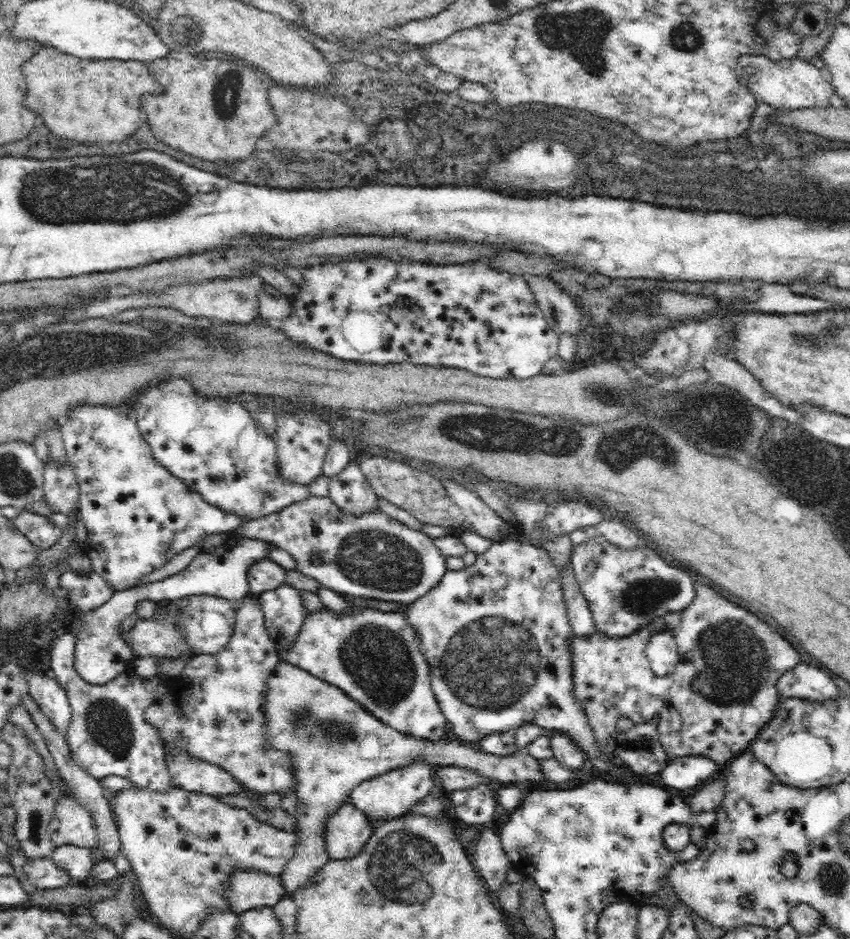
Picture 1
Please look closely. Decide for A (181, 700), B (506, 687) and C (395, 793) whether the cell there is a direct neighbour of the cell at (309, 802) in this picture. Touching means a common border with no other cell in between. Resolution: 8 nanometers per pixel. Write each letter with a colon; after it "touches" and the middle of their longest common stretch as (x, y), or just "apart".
A: touches (266, 735)
B: touches (465, 742)
C: touches (387, 771)

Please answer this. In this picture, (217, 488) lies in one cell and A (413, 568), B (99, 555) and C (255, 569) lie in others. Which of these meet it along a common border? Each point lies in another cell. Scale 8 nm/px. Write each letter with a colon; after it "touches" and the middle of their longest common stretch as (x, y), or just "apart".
A: touches (279, 509)
B: touches (179, 477)
C: apart

